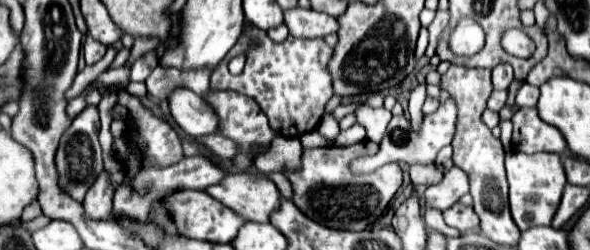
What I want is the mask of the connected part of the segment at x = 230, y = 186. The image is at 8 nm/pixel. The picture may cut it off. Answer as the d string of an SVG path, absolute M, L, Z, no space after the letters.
M248 172L230 174L221 183L207 187L207 193L241 219L257 223L267 223L281 205L277 185L267 177L255 177Z

